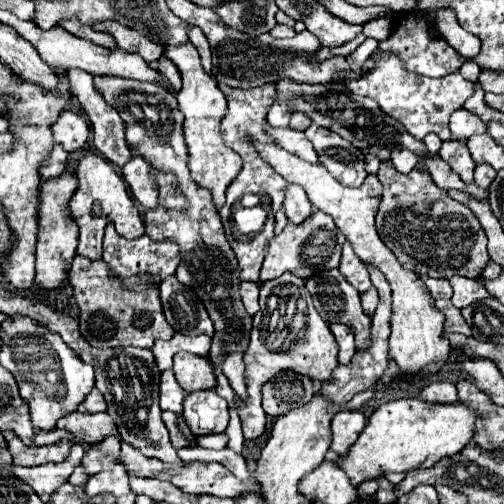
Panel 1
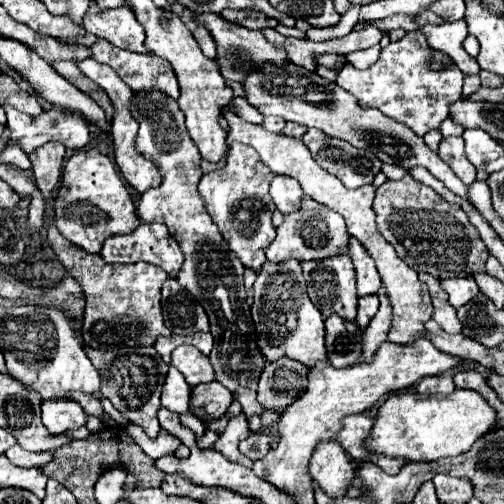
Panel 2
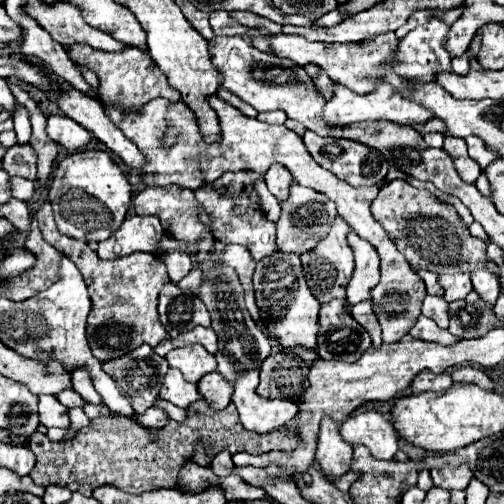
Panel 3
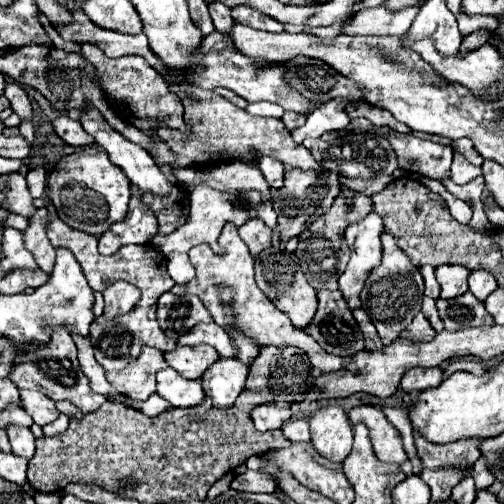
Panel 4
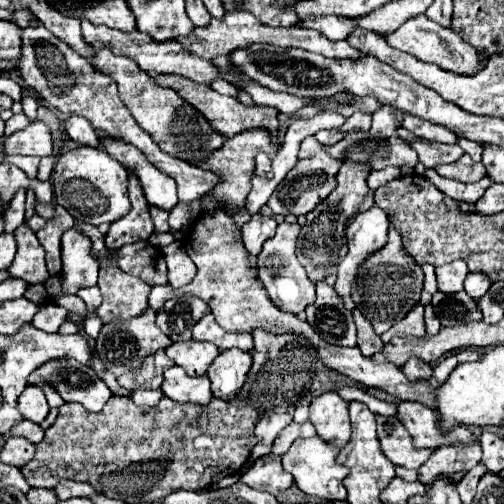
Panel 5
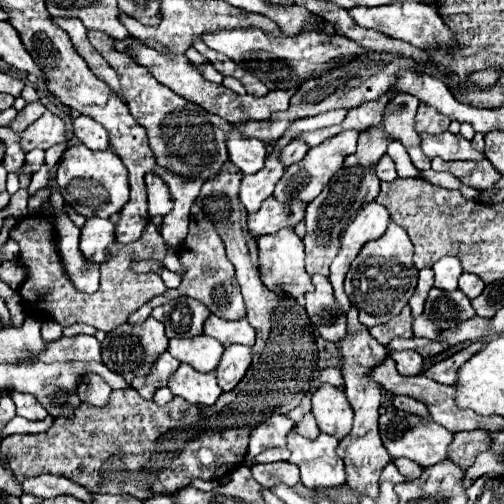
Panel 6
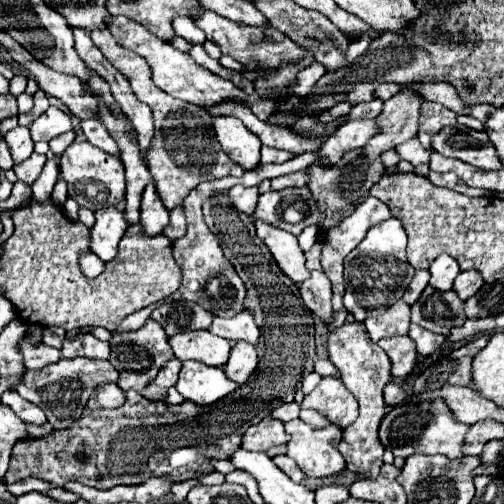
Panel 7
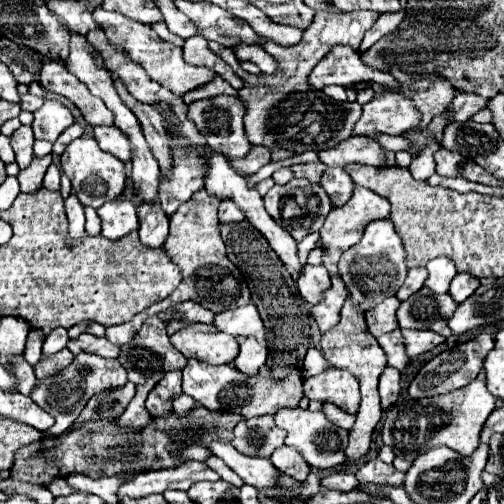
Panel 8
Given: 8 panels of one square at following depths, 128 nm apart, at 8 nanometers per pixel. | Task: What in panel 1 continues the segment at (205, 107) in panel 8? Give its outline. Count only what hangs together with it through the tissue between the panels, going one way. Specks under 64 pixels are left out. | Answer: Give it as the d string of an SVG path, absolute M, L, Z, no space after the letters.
M296 184L288 186L286 200L284 200L284 212L292 224L302 224L312 214L312 204L300 186Z

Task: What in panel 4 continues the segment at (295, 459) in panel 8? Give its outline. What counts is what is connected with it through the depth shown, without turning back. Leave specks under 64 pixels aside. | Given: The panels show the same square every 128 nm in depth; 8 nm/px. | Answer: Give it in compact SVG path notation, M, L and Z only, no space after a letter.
M246 470L238 476L234 476L230 488L240 492L256 492L256 494L274 494L276 492L276 480L270 476L264 476L262 472Z

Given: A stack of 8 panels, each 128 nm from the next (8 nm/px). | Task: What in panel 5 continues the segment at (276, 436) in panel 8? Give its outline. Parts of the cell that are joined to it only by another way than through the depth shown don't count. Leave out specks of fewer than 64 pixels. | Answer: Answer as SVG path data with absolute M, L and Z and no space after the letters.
M264 414L260 416L260 420L256 422L256 436L258 436L258 444L252 448L252 458L258 460L264 454L268 454L272 450L272 444L278 436L278 432L282 428L286 428L292 422L290 414Z

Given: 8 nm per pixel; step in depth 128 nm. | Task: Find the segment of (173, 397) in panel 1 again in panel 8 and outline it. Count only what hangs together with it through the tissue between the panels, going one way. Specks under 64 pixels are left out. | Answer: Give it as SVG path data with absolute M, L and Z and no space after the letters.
M192 358L182 368L182 392L192 396L208 410L232 408L232 412L240 412L244 418L252 418L276 414L280 408L296 408L302 398L302 374L300 370L292 370L288 372L288 378L284 378L282 382L274 382L268 368L262 368L256 376L244 376L242 372L236 372L232 364L210 366L208 362Z

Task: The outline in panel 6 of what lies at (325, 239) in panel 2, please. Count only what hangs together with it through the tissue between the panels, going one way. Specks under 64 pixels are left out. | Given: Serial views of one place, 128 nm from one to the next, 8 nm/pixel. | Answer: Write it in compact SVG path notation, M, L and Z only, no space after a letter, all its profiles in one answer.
M346 130L334 138L328 138L324 140L320 146L314 146L308 150L306 158L298 164L292 164L286 168L284 176L280 178L280 182L276 184L276 190L274 190L274 198L278 202L292 202L292 200L298 200L298 202L312 202L320 192L322 188L330 182L330 178L344 166L344 158L352 152L356 152L356 138L358 138L358 132L356 130Z

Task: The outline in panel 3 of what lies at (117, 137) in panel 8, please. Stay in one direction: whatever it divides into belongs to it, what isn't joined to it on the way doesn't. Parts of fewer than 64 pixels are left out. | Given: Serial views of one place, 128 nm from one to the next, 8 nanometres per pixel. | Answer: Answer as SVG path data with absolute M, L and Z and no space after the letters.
M54 114L48 116L46 122L46 134L62 144L66 150L80 150L90 142L90 132L86 128L82 128L78 122L74 122L72 118L64 116L64 114Z

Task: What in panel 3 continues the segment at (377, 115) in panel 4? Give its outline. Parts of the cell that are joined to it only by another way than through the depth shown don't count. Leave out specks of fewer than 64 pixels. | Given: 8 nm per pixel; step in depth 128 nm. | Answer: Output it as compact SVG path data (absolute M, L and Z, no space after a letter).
M432 118L430 122L426 122L424 126L414 126L420 134L426 134L426 132L440 132L440 134L444 134L446 130L444 130L444 122L440 122L438 118Z

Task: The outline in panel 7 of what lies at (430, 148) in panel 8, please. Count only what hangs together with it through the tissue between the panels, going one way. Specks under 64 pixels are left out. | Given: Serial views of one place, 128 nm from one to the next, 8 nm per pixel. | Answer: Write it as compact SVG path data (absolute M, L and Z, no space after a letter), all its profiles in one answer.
M424 102L420 114L420 130L418 130L420 142L426 148L430 148L432 136L444 126L456 126L456 114L438 102Z

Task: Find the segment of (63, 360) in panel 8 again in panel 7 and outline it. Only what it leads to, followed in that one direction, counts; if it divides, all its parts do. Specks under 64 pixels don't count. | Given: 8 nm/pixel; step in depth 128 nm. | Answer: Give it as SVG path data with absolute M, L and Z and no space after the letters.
M26 334L20 342L18 342L18 348L22 352L22 358L24 358L24 366L28 370L40 370L56 360L60 360L60 350L56 348L50 348L42 342L34 342L30 338L30 334Z

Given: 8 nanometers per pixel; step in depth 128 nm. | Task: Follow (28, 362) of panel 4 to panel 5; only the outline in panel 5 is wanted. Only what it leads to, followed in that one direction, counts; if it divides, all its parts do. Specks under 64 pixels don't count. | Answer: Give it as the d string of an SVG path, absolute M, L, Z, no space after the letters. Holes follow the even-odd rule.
M44 304L36 314L36 328L44 332L58 332L58 328L70 320L70 312L58 304ZM72 358L50 360L36 368L28 376L28 384L46 382L56 392L60 392L64 402L78 402L88 412L100 412L112 392L108 386L96 376L90 366L76 364Z

